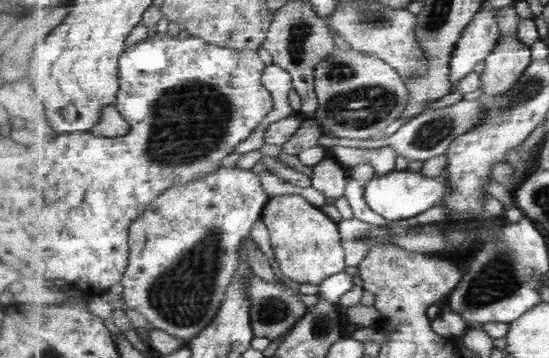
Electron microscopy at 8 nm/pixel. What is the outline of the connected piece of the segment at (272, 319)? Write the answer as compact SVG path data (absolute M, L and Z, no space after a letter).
M253 274L248 279L248 295L252 301L251 317L254 322L256 337L279 339L281 335L288 334L301 321L310 310L303 302L301 292L297 293L293 286L285 284L282 280L267 281L263 276Z

